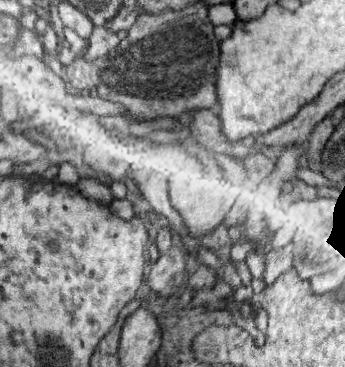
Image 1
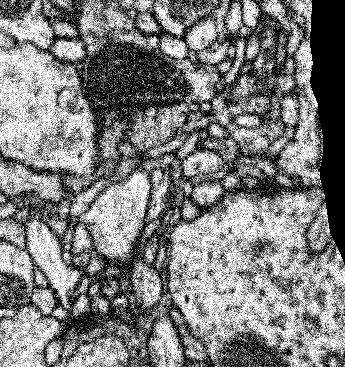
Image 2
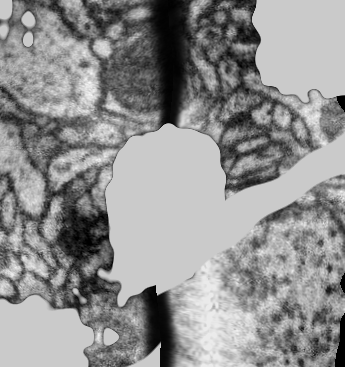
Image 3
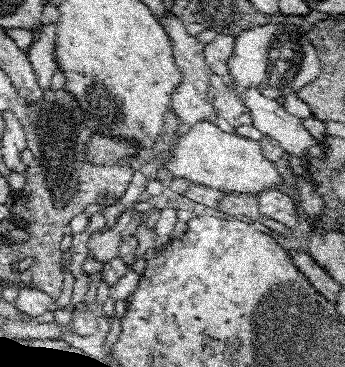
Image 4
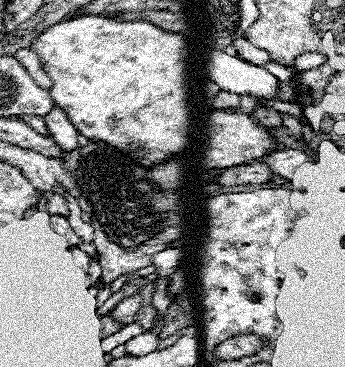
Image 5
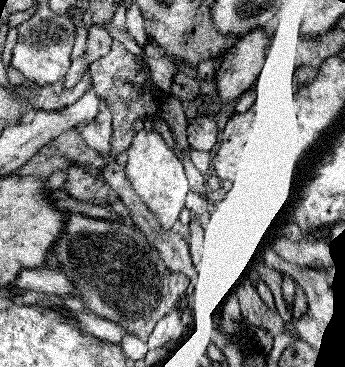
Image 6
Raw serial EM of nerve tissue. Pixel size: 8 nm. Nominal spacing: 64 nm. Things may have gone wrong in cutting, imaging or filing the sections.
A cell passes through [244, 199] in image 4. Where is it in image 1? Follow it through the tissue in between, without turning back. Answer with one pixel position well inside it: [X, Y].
[164, 237]

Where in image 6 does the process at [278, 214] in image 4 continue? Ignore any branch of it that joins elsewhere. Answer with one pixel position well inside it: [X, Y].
[200, 134]

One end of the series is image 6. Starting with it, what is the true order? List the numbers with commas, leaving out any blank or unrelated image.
6, 3, 1, 2, 5, 4

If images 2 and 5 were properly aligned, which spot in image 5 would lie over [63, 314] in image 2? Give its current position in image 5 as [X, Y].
[274, 71]

